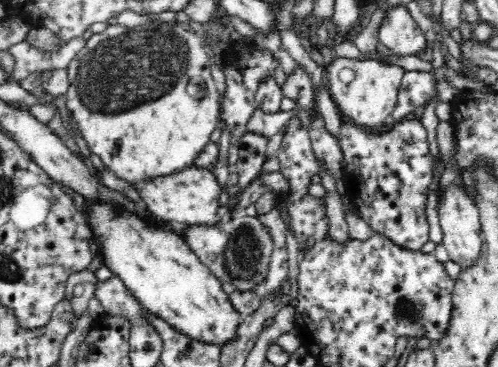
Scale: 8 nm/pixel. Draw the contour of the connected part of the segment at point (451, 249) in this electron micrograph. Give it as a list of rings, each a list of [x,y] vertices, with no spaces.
[[[457,183],[450,184],[439,195],[438,216],[439,224],[443,232],[442,244],[445,246],[449,259],[456,262],[463,270],[472,268],[482,258],[482,222],[478,206],[471,201],[464,188],[459,188]]]

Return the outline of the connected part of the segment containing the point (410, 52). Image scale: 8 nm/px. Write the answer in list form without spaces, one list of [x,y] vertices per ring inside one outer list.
[[[404,5],[388,10],[378,39],[378,43],[384,44],[396,56],[418,56],[431,46]]]

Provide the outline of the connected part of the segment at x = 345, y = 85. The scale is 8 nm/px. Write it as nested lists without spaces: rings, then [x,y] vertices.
[[[333,57],[328,72],[327,88],[338,109],[348,117],[351,124],[370,133],[378,133],[389,124],[392,112],[396,110],[398,92],[406,72],[402,67],[374,58],[361,60]]]

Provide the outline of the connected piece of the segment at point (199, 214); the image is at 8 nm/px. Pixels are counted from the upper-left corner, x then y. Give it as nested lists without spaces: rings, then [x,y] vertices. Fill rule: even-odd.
[[[196,166],[186,168],[182,172],[144,182],[136,190],[152,214],[178,227],[212,226],[226,219],[225,207],[220,204],[222,186],[212,169]]]

